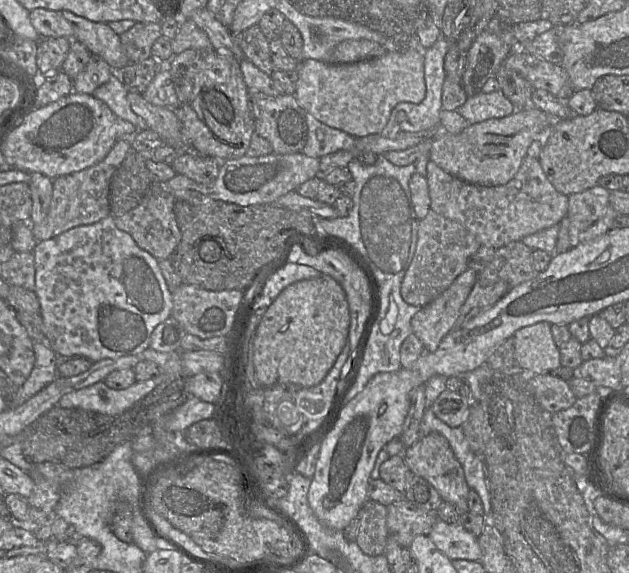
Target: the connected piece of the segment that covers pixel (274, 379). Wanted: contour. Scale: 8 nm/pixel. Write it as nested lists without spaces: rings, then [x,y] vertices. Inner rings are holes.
[[[322,274],[284,288],[267,308],[252,339],[252,362],[260,386],[319,384],[334,365],[348,336],[349,305],[342,286]]]

